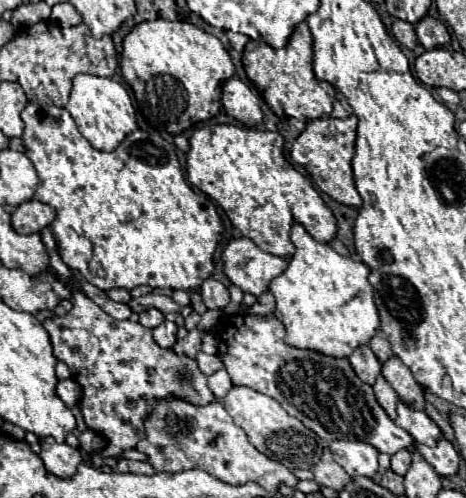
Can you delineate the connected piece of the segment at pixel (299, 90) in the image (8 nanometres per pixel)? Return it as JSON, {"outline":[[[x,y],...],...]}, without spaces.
{"outline":[[[302,21],[290,41],[282,49],[274,49],[264,41],[248,41],[242,57],[246,75],[256,89],[262,93],[268,107],[278,117],[294,117],[300,121],[312,121],[322,115],[330,115],[336,89],[330,83],[318,81],[312,71],[312,35],[308,25]]]}

